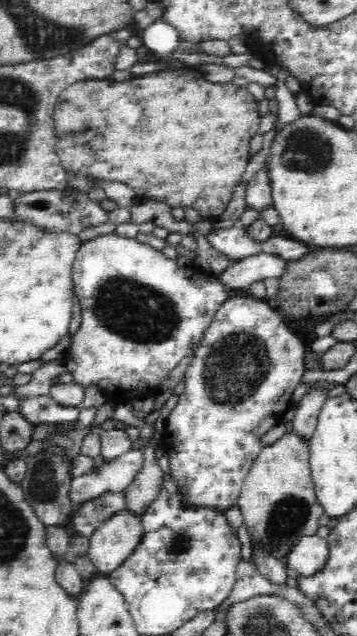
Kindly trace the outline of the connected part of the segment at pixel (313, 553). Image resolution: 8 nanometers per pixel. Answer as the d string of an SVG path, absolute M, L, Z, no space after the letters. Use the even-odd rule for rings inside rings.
M313 535L297 543L297 547L289 555L286 567L295 571L300 578L313 579L317 573L325 569L328 559L329 542L327 538Z

